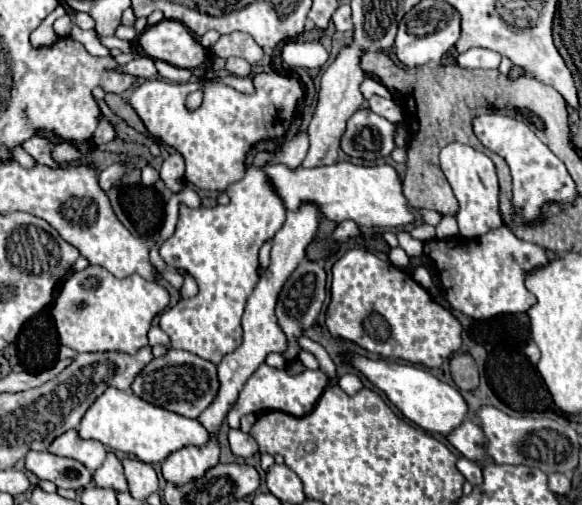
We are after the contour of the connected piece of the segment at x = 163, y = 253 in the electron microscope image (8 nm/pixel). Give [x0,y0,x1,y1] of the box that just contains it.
[160,133,308,363]

